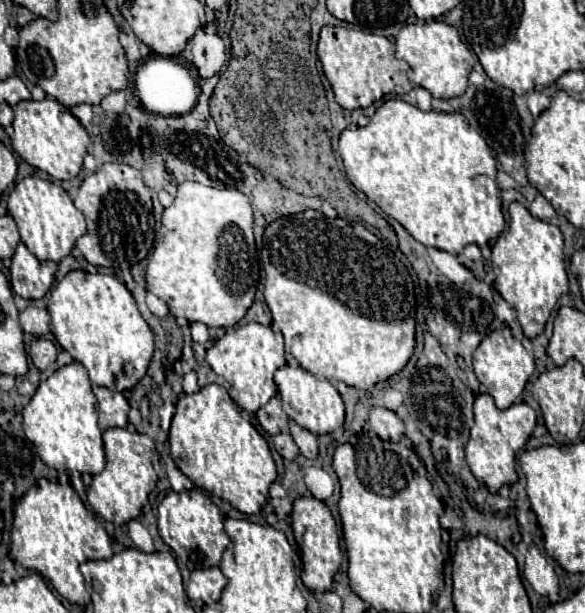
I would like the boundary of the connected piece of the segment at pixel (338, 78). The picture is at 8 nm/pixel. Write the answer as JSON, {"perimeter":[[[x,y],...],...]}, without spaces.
{"perimeter":[[[322,27],[318,41],[318,59],[322,63],[326,79],[334,89],[336,101],[348,111],[366,109],[386,95],[404,95],[412,89],[406,75],[406,65],[394,55],[394,43],[380,35],[348,27]]]}

